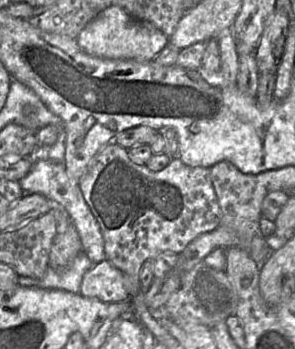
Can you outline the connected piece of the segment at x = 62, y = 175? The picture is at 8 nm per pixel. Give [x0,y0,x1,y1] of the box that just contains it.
[19,157,106,264]

